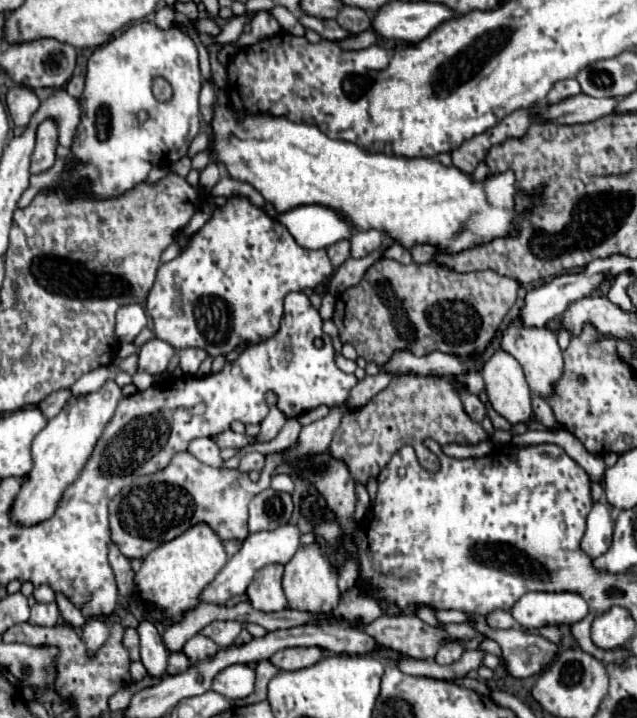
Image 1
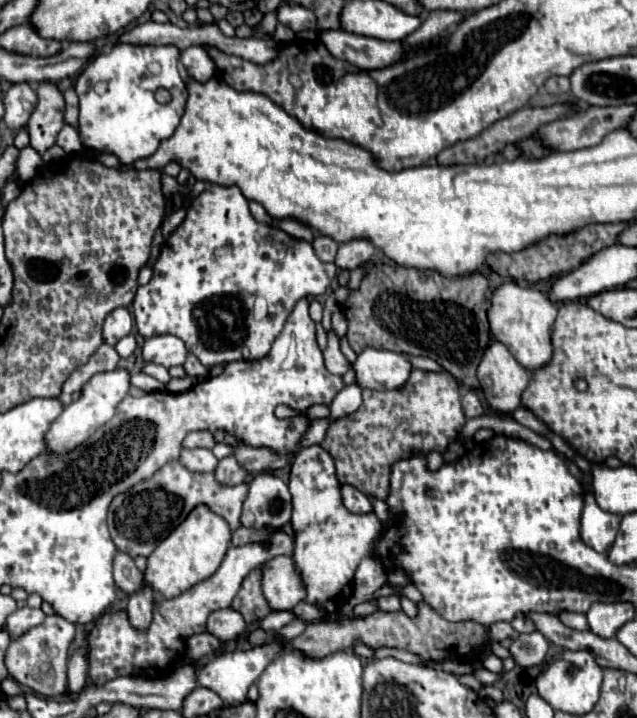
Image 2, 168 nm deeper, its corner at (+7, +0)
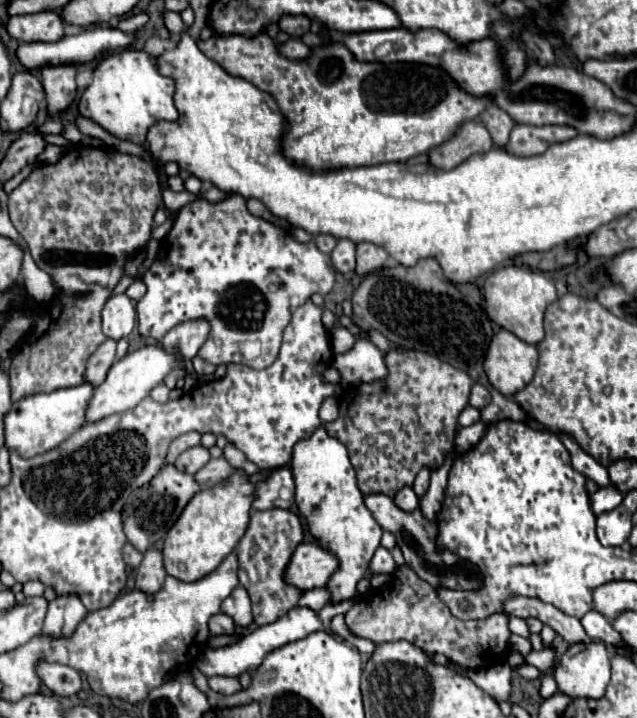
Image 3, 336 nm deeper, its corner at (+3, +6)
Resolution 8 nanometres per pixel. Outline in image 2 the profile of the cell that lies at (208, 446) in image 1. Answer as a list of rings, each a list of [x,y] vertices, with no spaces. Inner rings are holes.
[[[208,448],[182,450],[180,454],[180,464],[190,472],[212,472],[216,468],[216,462],[216,456]]]

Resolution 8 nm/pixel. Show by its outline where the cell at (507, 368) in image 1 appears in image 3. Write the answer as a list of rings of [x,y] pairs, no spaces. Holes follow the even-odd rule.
[[[500,330],[488,348],[484,370],[490,384],[504,396],[514,396],[532,382],[536,372],[536,346],[522,342],[508,330]]]

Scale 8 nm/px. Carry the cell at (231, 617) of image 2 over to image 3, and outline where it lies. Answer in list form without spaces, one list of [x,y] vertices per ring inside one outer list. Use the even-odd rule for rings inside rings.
[[[242,586],[234,588],[234,592],[222,602],[220,610],[228,616],[232,616],[236,628],[248,628],[252,624],[252,610],[250,610],[250,598]]]

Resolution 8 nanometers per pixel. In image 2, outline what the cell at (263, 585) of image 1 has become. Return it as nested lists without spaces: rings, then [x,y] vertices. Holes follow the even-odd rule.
[[[274,556],[262,566],[262,570],[264,596],[274,610],[290,610],[306,598],[306,588],[292,556]]]

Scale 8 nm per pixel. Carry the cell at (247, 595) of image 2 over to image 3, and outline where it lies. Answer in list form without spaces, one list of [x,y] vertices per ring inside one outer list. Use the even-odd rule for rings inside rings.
[[[274,508],[274,510],[254,512],[250,516],[248,530],[238,542],[238,562],[240,562],[238,578],[240,578],[240,586],[244,586],[246,592],[250,594],[256,626],[270,624],[296,606],[300,598],[300,590],[288,586],[282,580],[282,574],[292,552],[302,542],[302,536],[304,536],[304,530],[302,530],[300,518],[288,510]]]

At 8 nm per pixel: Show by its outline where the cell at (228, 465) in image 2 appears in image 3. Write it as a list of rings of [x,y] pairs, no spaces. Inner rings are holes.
[[[220,456],[220,458],[212,458],[200,472],[196,472],[194,478],[200,482],[202,488],[212,488],[228,480],[232,474],[234,474],[234,468],[228,464],[224,456]]]

